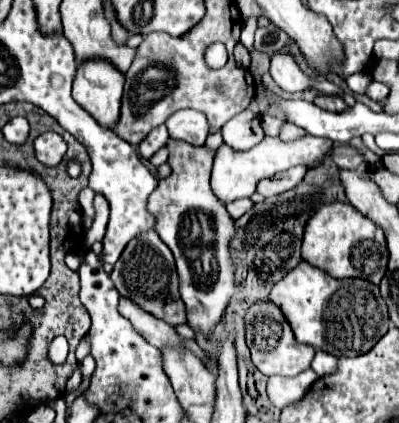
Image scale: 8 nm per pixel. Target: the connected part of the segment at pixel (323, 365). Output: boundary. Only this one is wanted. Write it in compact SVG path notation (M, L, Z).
M317 352L315 358L313 358L311 368L313 368L319 376L333 374L333 372L337 370L337 358L331 356L331 354L325 354L325 352Z

